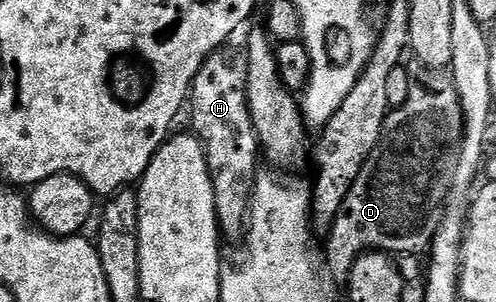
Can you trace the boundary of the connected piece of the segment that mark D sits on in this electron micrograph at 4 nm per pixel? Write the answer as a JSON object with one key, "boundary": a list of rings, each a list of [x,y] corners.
{"boundary":[[[444,79],[444,81],[415,81],[411,85],[411,90],[407,93],[407,98],[403,101],[403,106],[400,109],[392,108],[387,114],[387,122],[385,127],[381,131],[381,139],[377,143],[377,147],[373,147],[373,155],[369,155],[369,159],[361,167],[361,175],[357,175],[357,183],[353,183],[353,187],[349,187],[349,195],[345,195],[345,203],[341,203],[341,211],[337,211],[335,216],[335,221],[332,223],[329,232],[326,234],[327,237],[327,265],[325,261],[325,269],[328,274],[332,273],[335,277],[340,277],[340,279],[346,279],[351,276],[351,268],[355,266],[355,261],[358,257],[362,257],[364,253],[368,251],[382,251],[388,255],[396,255],[395,253],[423,253],[426,254],[431,247],[431,240],[435,237],[435,232],[439,226],[440,219],[443,218],[443,210],[449,200],[449,194],[451,192],[451,180],[455,174],[455,168],[459,162],[459,148],[463,142],[463,108],[461,107],[461,99],[457,95],[455,90],[455,83],[450,79]]]}

